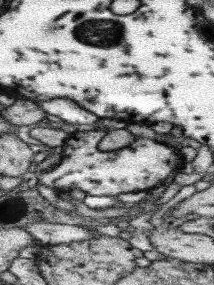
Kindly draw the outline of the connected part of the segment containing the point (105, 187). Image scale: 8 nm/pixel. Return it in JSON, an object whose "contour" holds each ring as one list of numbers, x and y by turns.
{"contour":[[64,98,29,101,32,101,45,114,55,115,65,123,91,124,94,127,68,134,62,145,59,163,51,167,50,170,36,175,37,183,51,187,54,191,70,191,75,187,75,189,85,192,86,195,111,197,118,193,129,193,129,191,148,191,163,182,170,173,179,173,179,167,184,163,176,148,143,137,135,137,133,142,119,149,99,151,97,143,105,135,107,129,101,127,103,122,96,115,83,111,81,107,77,107,75,102,67,101]]}

